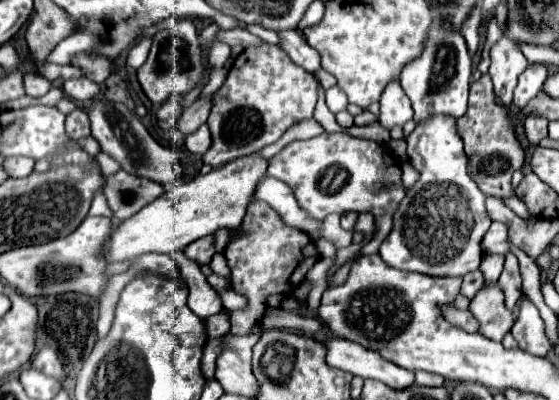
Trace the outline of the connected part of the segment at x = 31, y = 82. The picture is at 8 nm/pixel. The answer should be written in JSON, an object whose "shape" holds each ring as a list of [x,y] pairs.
{"shape":[[[28,71],[28,73],[24,73],[24,89],[26,89],[26,95],[30,95],[30,97],[42,97],[44,93],[48,93],[50,81]]]}

